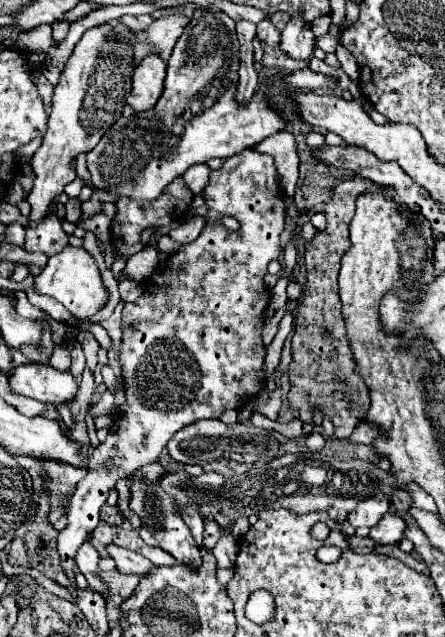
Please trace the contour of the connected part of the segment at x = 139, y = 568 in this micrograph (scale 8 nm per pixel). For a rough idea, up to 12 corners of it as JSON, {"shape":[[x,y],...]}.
{"shape":[[107,544],[121,572],[149,574],[151,562],[137,552]]}

